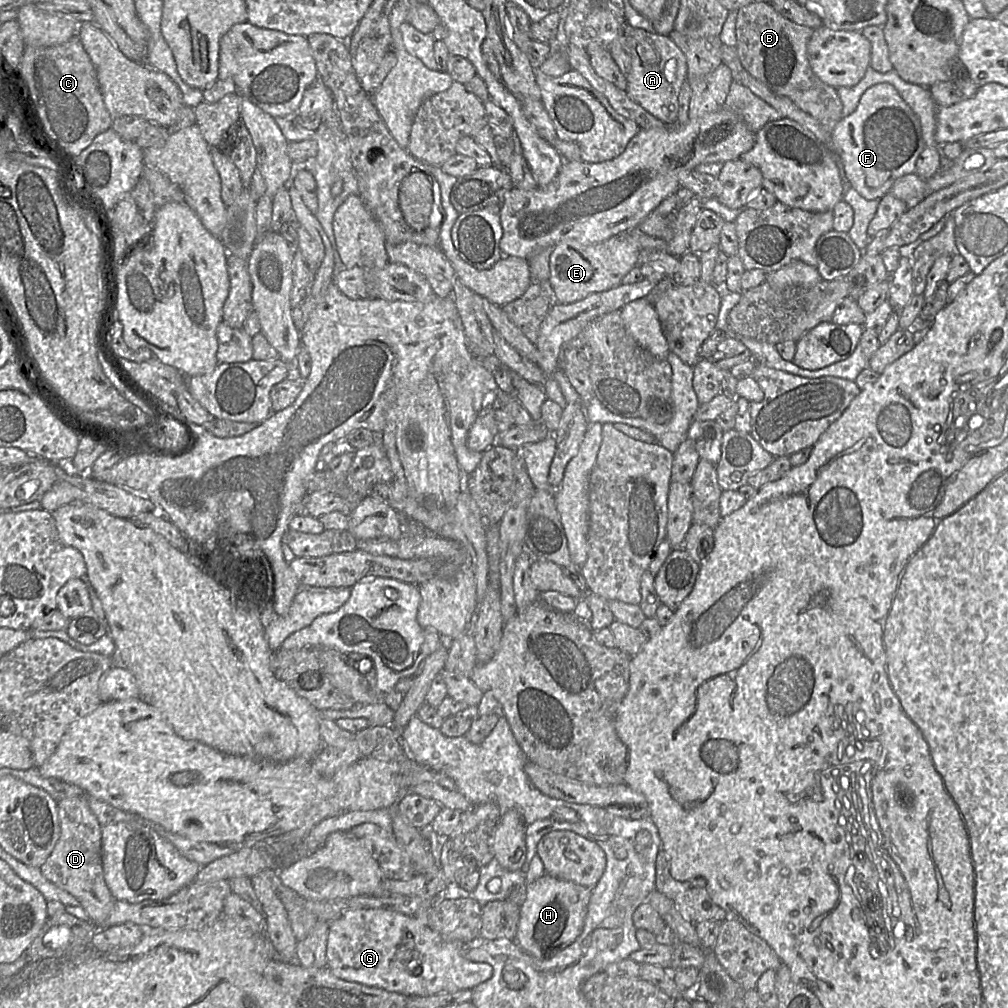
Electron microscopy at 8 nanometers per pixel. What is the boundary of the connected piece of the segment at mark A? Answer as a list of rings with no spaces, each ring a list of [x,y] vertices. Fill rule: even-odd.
[[[626,23],[623,36],[628,40],[632,57],[631,69],[626,76],[628,96],[664,124],[675,123],[679,107],[678,96],[687,79],[685,54],[669,35],[648,32]]]

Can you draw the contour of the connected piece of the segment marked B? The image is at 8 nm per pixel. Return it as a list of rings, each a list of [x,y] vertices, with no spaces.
[[[769,2],[752,3],[736,11],[736,48],[744,69],[773,93],[788,97],[831,133],[841,118],[842,102],[837,88],[820,80],[810,67],[807,43],[814,29],[783,17]]]

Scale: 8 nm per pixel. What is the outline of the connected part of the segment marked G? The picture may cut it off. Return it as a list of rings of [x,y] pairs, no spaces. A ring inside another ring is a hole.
[[[380,908],[356,909],[329,923],[326,968],[345,981],[381,988],[407,997],[448,994],[464,989],[472,990],[492,976],[493,969],[489,964],[472,962],[464,957],[468,946],[470,945],[446,941],[414,916]]]

